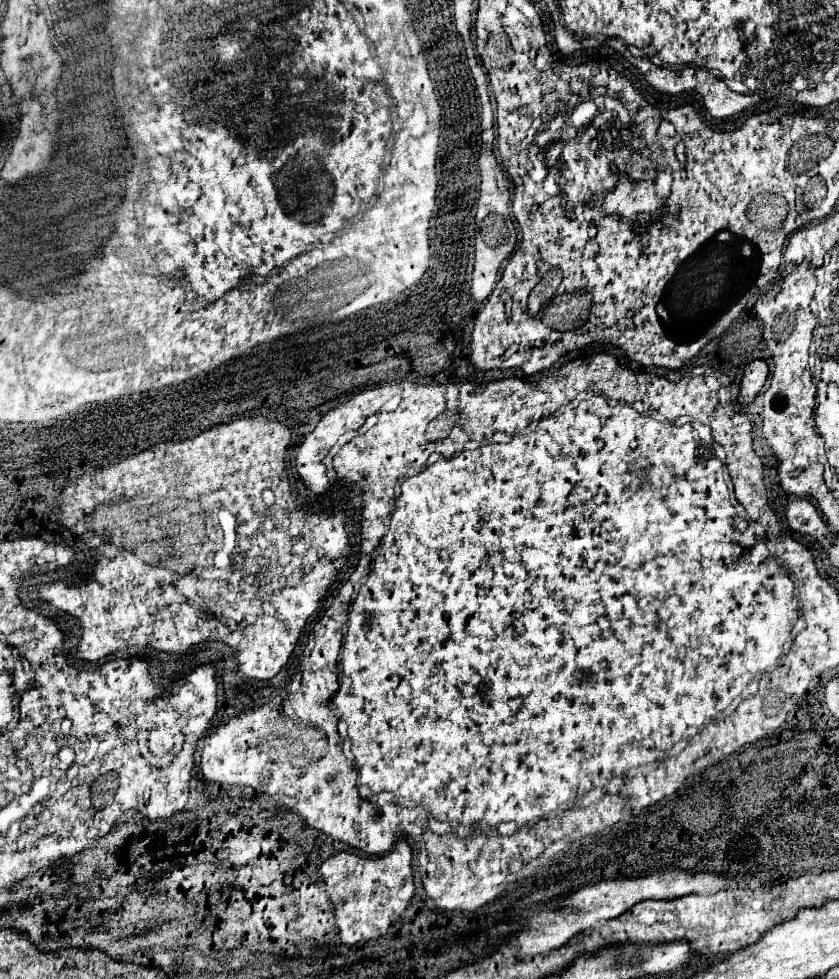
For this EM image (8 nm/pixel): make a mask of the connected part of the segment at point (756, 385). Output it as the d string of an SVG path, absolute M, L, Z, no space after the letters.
M754 360L746 366L742 382L740 382L740 404L742 406L754 402L754 398L758 396L758 392L762 390L766 382L766 376L768 376L768 366L764 360Z

